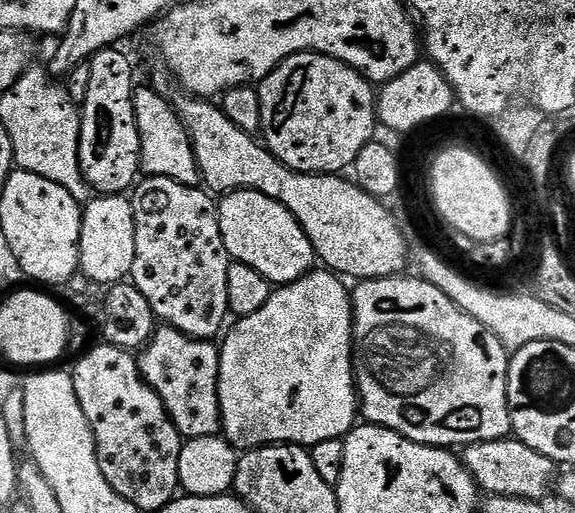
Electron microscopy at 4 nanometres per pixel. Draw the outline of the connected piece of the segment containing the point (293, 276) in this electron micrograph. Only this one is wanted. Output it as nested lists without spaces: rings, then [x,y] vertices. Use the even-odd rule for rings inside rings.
[[[231,191],[218,202],[219,229],[230,260],[251,265],[273,285],[293,283],[310,274],[318,262],[307,233],[286,207],[258,191]],[[225,199],[225,200],[224,200]]]

